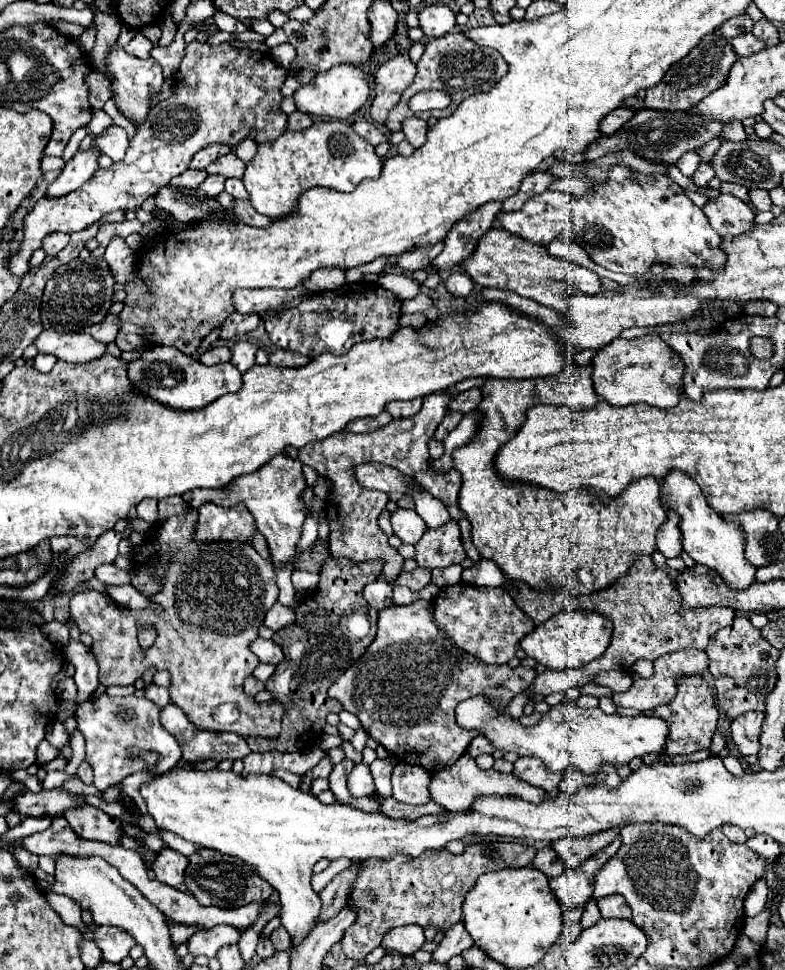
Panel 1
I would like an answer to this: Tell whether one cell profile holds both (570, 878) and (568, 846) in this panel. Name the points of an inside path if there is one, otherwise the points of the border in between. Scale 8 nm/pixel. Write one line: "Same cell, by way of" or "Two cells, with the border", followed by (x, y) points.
Two cells, with the border (564, 868), (574, 869), (580, 867), (584, 862)

